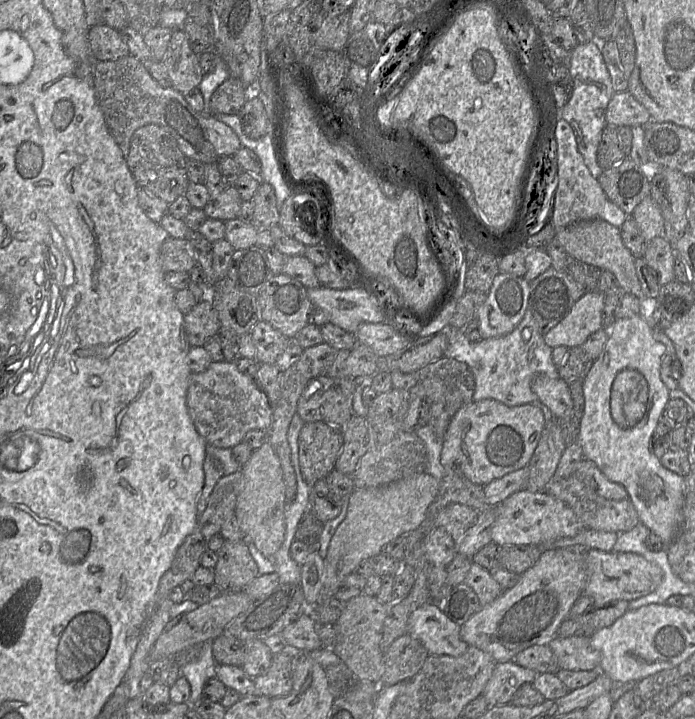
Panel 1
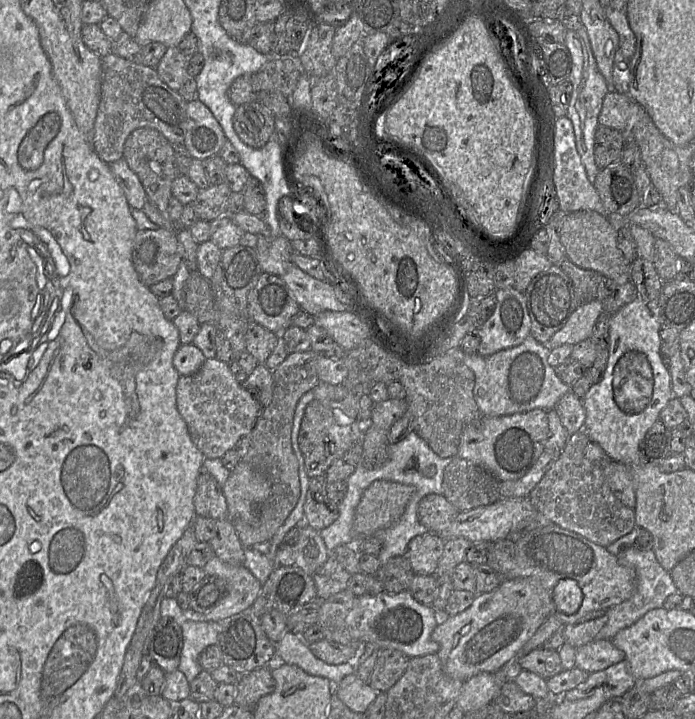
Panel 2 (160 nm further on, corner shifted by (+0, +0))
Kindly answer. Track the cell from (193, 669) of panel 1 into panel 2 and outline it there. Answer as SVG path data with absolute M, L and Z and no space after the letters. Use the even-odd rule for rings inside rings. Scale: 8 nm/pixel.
M188 609L181 621L183 648L178 670L190 683L202 671L199 663L200 654L209 646L218 642L220 623L205 621L202 613Z

